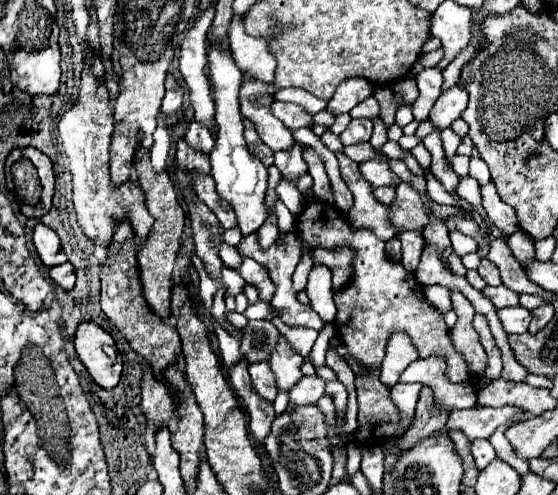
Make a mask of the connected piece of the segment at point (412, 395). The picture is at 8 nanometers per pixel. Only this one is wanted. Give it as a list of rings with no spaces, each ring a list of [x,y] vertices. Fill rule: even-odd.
[[[396,383],[396,387],[390,389],[390,397],[396,403],[396,407],[400,409],[402,415],[402,425],[408,429],[410,427],[410,419],[414,417],[414,401],[418,401],[418,393],[420,393],[420,383]]]

